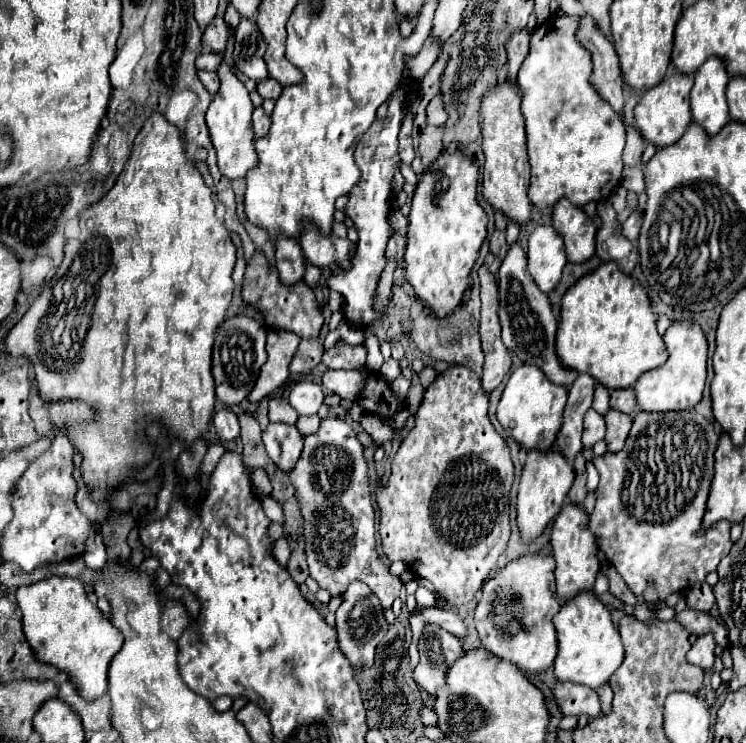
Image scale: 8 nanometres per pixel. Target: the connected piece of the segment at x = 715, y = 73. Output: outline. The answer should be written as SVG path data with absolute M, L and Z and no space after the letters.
M707 60L693 76L691 88L691 116L693 122L703 126L707 136L719 134L729 122L729 108L725 100L725 86L729 82L727 72L719 60Z

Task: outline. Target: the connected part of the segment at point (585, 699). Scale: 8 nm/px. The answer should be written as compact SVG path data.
M557 682L557 686L553 688L553 698L563 716L585 714L587 718L597 718L601 712L599 696L593 688L583 688L571 682Z

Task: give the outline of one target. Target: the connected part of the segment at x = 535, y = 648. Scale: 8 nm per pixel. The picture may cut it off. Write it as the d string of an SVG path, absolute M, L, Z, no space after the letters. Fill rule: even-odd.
M521 556L513 562L509 562L503 570L497 572L493 580L489 580L483 586L483 596L481 602L477 604L475 610L475 624L479 630L479 638L483 646L493 652L495 656L513 662L519 670L529 672L529 674L539 674L545 672L555 656L557 656L557 636L553 628L553 616L559 612L559 598L555 594L555 580L553 580L553 556Z

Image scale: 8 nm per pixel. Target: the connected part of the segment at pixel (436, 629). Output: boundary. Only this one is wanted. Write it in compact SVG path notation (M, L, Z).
M429 624L419 638L419 654L421 662L415 668L415 682L425 692L435 694L439 688L443 688L447 666L451 666L463 654L463 648L457 636L449 634L441 626Z

